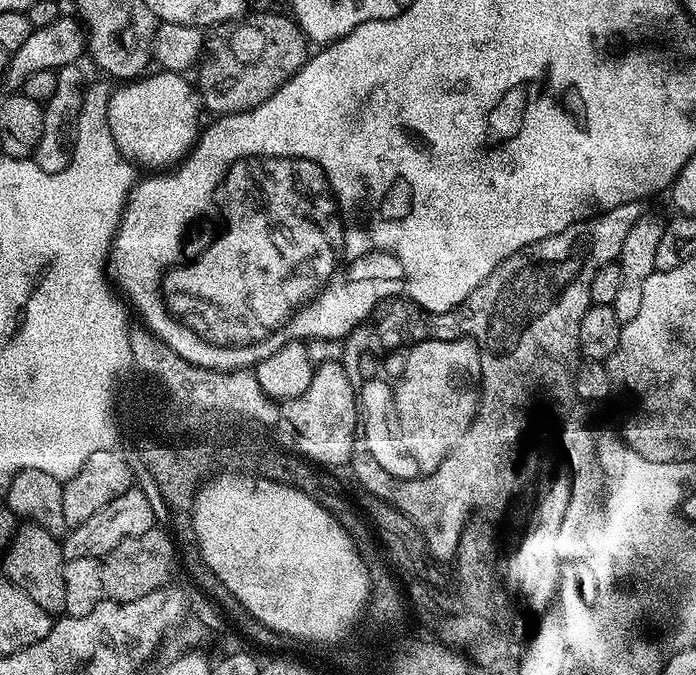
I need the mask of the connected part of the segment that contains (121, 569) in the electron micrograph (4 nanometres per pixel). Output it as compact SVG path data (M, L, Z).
M160 526L146 530L146 534L126 538L126 542L118 542L118 546L114 546L114 550L110 550L110 554L102 560L102 590L105 597L115 604L125 604L146 598L146 594L154 594L154 590L165 587L171 581L168 579L172 576L176 560L178 564L177 545Z

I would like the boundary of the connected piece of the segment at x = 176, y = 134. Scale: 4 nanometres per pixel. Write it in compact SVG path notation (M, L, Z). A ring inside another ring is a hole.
M154 72L127 83L130 85L115 91L108 100L108 121L116 144L126 159L145 164L148 170L182 160L202 128L202 105L197 89L188 85L189 77L178 72Z

